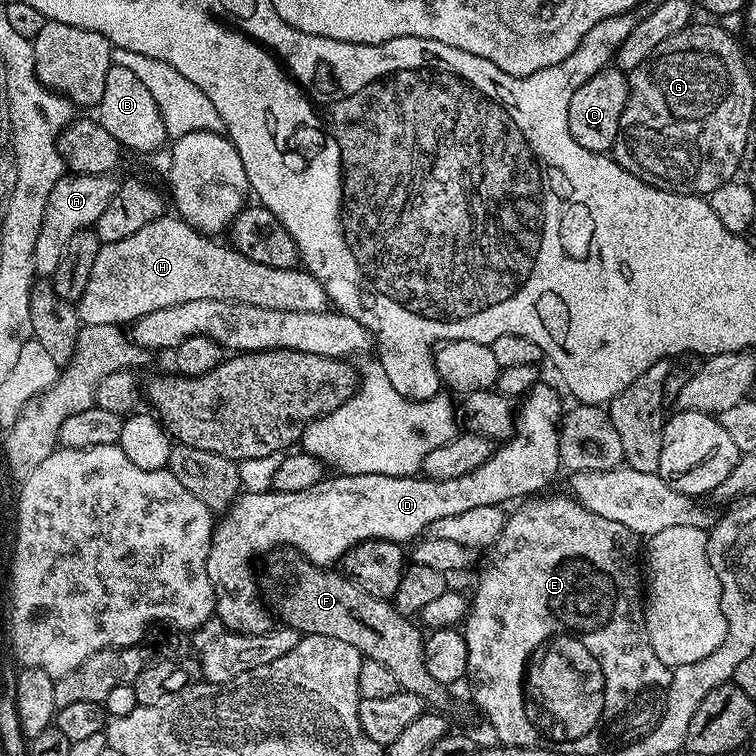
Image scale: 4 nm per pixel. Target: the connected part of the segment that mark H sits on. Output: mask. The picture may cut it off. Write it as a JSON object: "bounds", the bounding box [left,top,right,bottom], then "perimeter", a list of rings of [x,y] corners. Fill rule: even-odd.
{"bounds":[75,214,329,326],"perimeter":[[[165,214],[150,222],[150,226],[142,226],[142,230],[130,234],[130,238],[122,238],[122,242],[101,244],[98,258],[94,258],[94,270],[90,270],[90,282],[86,282],[86,290],[75,305],[81,325],[128,326],[154,310],[202,298],[233,300],[236,304],[260,306],[275,312],[323,312],[329,307],[328,293],[312,277],[311,272],[256,264],[246,259],[241,252],[227,252],[222,245],[215,244],[212,240],[215,239],[196,231],[185,220],[180,219],[179,215]]]}

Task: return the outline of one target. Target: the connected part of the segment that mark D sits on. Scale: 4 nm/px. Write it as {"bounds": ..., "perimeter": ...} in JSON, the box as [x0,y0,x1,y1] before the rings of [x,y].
{"bounds":[206,382,562,632],"perimeter":[[[547,382],[535,384],[526,398],[529,400],[521,412],[519,409],[514,434],[478,470],[470,470],[462,478],[430,480],[419,475],[332,474],[310,486],[310,490],[294,494],[241,491],[215,521],[210,554],[206,558],[206,570],[216,595],[215,619],[220,619],[230,632],[273,631],[273,617],[262,599],[257,573],[252,573],[255,556],[263,557],[277,548],[293,548],[312,564],[332,566],[335,560],[343,561],[344,555],[363,540],[393,540],[403,545],[404,540],[412,542],[423,537],[438,518],[450,518],[477,506],[504,506],[507,500],[519,501],[540,494],[535,492],[542,491],[562,468],[562,407],[559,394]]]}

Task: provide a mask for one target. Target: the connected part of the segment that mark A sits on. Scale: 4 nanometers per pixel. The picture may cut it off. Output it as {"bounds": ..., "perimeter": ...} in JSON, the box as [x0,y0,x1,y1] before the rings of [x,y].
{"bounds":[32,174,118,278],"perimeter":[[[66,174],[50,190],[50,198],[46,198],[46,210],[42,214],[42,226],[38,230],[38,238],[32,251],[32,267],[35,275],[50,278],[54,270],[58,270],[58,261],[62,258],[65,247],[74,234],[91,229],[96,219],[110,206],[110,198],[114,198],[118,184],[112,181],[111,175],[77,176]]]}

